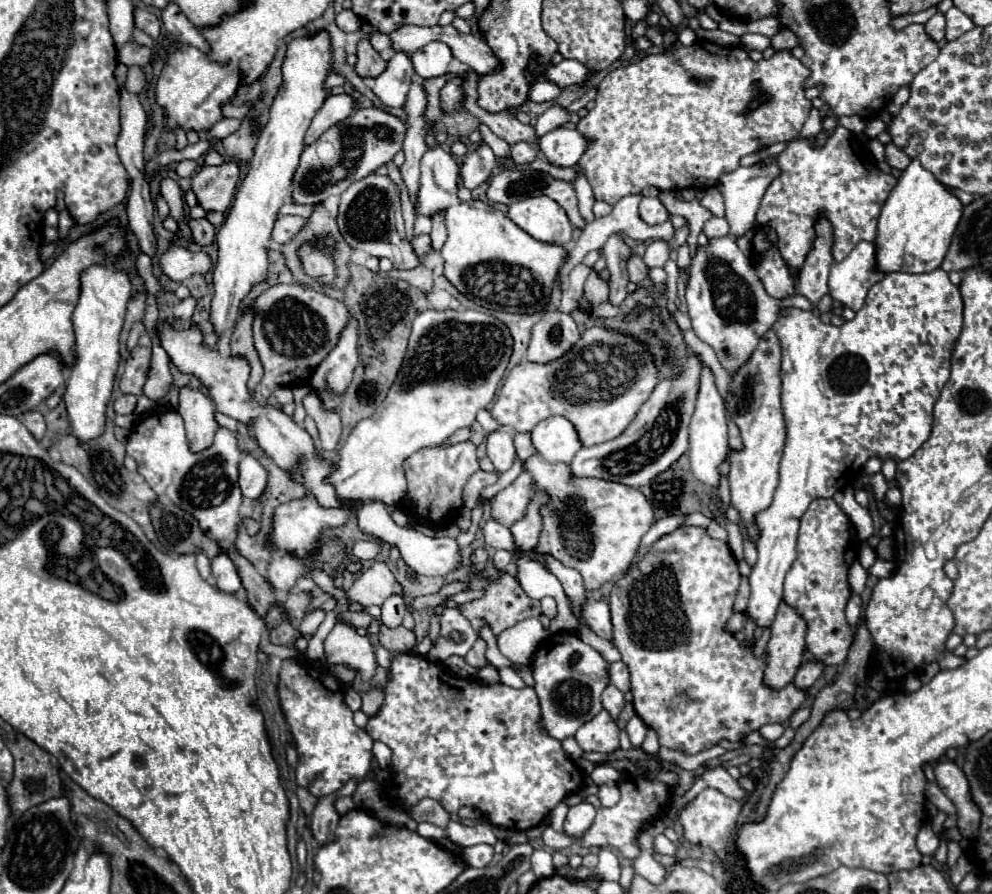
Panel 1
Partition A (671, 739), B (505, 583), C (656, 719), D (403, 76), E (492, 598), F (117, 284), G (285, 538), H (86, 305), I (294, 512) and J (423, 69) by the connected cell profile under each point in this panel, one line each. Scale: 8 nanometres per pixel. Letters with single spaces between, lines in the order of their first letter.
A C
B E
D
F H
G I
J

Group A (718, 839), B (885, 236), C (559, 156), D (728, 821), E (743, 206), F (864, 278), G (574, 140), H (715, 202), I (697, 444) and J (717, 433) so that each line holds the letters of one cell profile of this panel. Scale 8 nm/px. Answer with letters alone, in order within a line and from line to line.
A D
B
C G
E
F
H
I J

